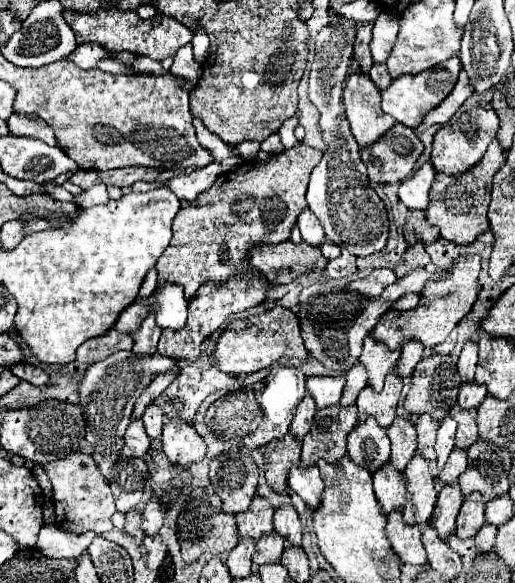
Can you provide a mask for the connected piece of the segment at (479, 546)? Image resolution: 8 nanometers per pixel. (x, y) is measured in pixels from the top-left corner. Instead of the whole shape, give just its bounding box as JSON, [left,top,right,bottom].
[476,523,496,553]

